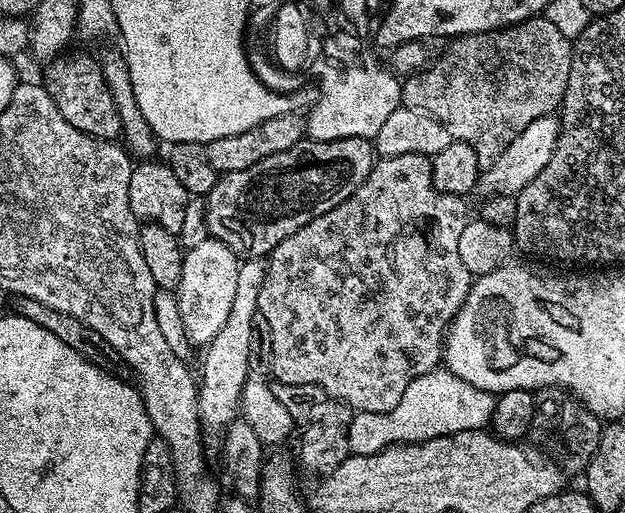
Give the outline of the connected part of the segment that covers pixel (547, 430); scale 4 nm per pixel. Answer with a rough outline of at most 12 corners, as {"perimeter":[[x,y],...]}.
{"perimeter":[[560,386],[535,391],[530,439],[583,471],[601,419]]}

